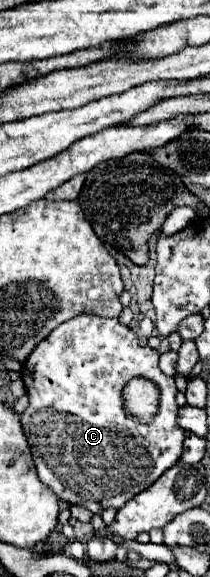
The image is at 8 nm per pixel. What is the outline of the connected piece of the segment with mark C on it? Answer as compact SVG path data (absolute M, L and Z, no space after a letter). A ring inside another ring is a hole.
M85 312L57 326L23 362L21 376L29 406L21 414L21 428L33 454L39 480L49 486L59 500L69 506L83 506L93 514L101 514L105 508L119 510L133 496L149 488L167 468L179 462L185 438L185 430L177 424L179 406L175 396L179 390L175 378L161 374L157 362L159 352L149 346L139 346L139 338L129 326L123 326L117 318ZM133 376L151 378L161 388L161 414L149 424L135 422L123 410L119 390Z

